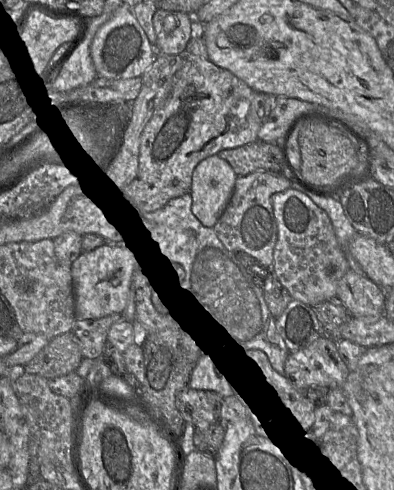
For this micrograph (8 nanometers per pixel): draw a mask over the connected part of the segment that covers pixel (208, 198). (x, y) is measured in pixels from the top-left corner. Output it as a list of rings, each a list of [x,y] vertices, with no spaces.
[[[218,154],[203,159],[194,169],[191,185],[192,212],[207,227],[213,227],[228,205],[238,175]]]

